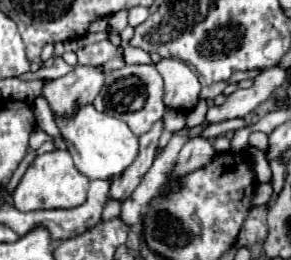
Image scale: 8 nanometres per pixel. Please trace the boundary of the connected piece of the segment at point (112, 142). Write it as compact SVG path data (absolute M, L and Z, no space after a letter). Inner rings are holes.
M87 105L77 111L73 119L55 119L69 153L75 159L75 167L89 179L117 179L133 161L139 151L139 137L123 123L107 113L99 113L93 105Z

